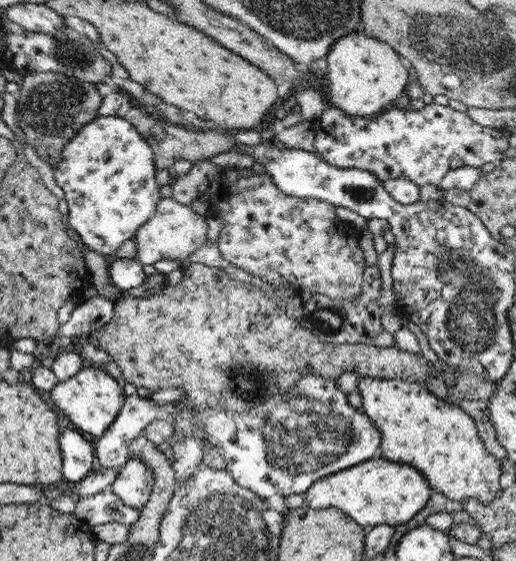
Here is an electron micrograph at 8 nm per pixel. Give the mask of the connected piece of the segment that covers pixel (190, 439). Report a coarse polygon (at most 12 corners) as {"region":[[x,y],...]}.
{"region":[[184,436],[172,445],[176,482],[192,478],[201,462],[200,438]]}

